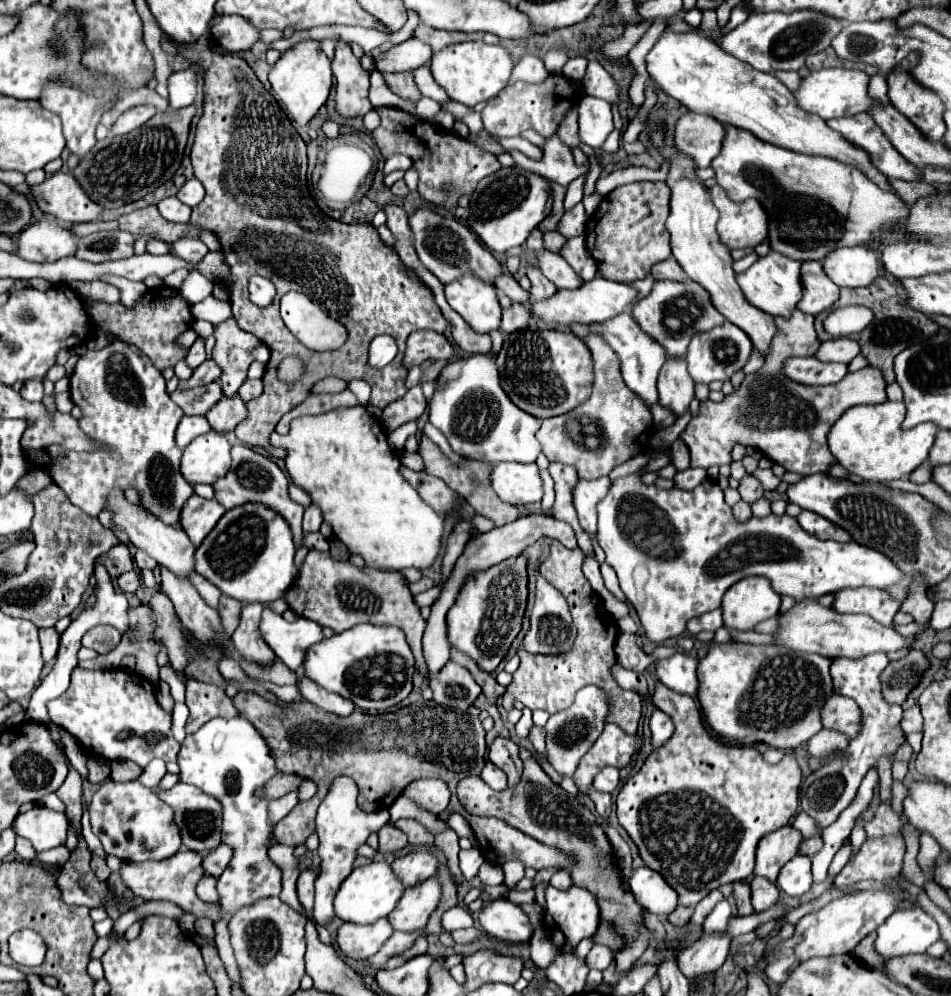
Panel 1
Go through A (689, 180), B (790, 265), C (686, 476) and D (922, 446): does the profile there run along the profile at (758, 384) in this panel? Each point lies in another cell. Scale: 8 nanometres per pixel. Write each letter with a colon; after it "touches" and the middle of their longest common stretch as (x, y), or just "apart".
A: touches (773, 336)
B: touches (786, 317)
C: touches (698, 466)
D: touches (839, 417)

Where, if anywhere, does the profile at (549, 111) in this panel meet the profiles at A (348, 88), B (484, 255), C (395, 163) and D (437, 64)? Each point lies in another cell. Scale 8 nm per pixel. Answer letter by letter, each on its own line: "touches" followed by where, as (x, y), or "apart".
A: apart
B: apart
C: apart
D: touches (496, 95)

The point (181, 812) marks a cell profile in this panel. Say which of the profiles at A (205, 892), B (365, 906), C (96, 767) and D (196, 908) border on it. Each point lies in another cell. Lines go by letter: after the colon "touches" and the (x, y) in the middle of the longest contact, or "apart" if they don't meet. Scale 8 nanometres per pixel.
A: apart
B: apart
C: apart
D: touches (194, 850)

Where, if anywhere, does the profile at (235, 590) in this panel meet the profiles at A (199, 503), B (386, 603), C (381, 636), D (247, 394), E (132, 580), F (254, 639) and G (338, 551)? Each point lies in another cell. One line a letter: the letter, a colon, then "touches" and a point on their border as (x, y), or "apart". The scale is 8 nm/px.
A: touches (212, 529)
B: touches (292, 583)
C: apart
D: apart
E: apart
F: touches (254, 603)
G: apart

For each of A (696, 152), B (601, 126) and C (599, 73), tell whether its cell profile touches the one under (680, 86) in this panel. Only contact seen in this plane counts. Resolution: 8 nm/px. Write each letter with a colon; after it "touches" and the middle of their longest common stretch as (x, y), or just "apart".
A: touches (707, 115)
B: apart
C: apart

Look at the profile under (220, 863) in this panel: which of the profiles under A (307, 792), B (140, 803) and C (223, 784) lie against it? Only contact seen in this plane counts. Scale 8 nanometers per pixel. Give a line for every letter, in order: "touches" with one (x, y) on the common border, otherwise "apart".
A: apart
B: apart
C: touches (231, 858)

